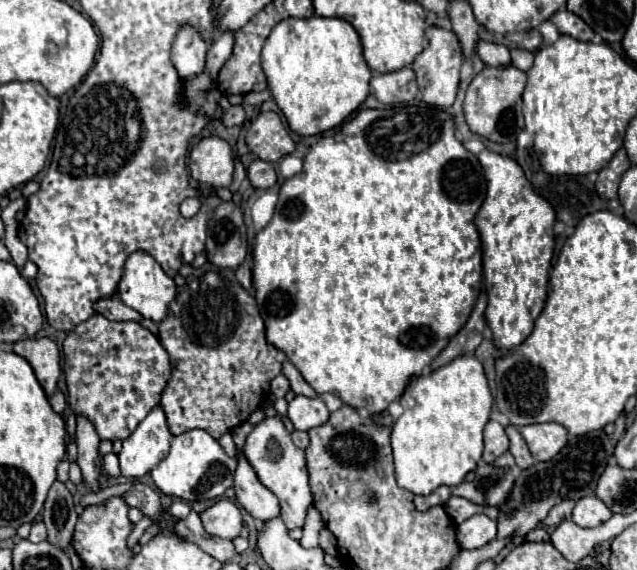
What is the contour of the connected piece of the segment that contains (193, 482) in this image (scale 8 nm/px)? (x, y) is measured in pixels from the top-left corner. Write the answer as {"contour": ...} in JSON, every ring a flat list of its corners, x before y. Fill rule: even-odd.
{"contour":[[191,429,171,439,169,455,151,471,151,477,159,491,171,497,181,497,185,501,213,499,225,493,233,485,235,459,229,457,217,439,213,439,203,429]]}

